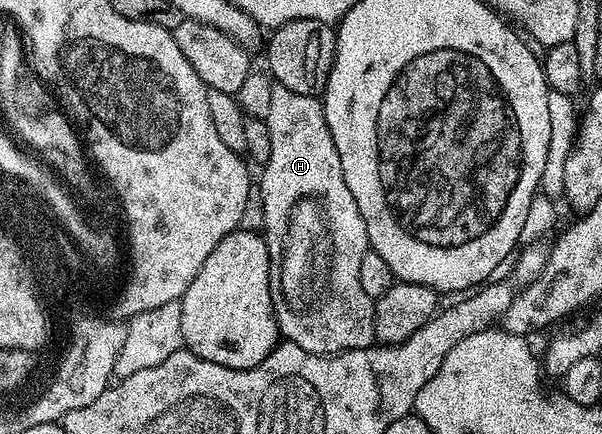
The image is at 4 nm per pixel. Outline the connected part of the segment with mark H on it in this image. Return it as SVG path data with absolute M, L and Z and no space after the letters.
M274 88L271 95L271 107L264 119L264 123L269 132L271 147L269 148L268 157L263 162L265 170L261 173L261 201L265 204L261 209L261 217L267 224L277 225L281 221L281 209L283 212L290 213L293 216L293 237L287 238L285 246L281 249L281 293L289 300L289 309L278 308L276 310L275 316L280 336L286 341L294 341L299 347L303 347L303 351L308 353L332 355L345 353L348 349L368 349L375 341L373 335L375 301L374 298L367 295L367 291L363 291L363 287L359 287L359 263L362 261L363 255L370 252L371 246L367 235L367 227L363 223L363 215L359 215L359 207L343 179L343 167L339 163L339 151L331 139L331 131L325 122L325 110L322 102L317 97L301 95L290 89Z

